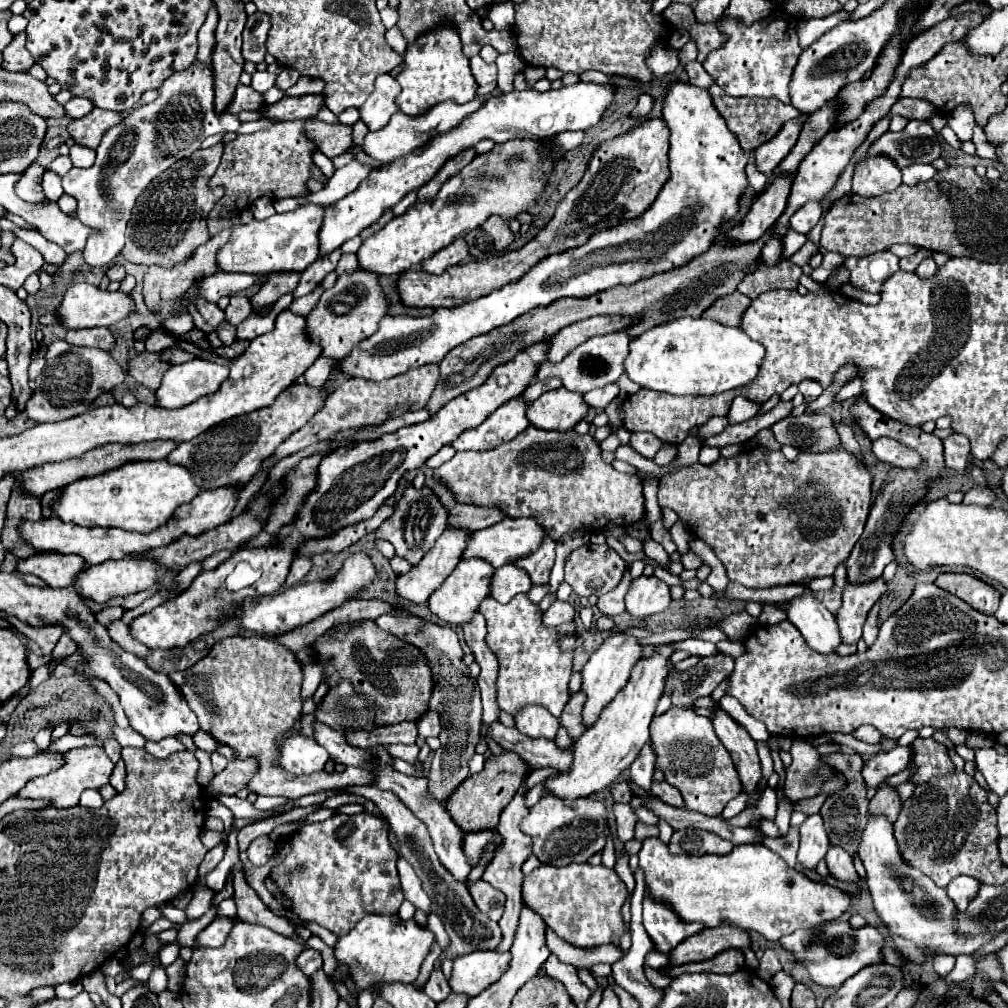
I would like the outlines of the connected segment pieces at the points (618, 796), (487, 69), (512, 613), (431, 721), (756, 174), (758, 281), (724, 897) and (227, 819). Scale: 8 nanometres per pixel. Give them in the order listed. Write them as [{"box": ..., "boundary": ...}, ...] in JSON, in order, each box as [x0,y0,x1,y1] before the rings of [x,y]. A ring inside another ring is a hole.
[{"box":[611,781,633,803],"boundary":[[[621,781],[621,783],[615,783],[611,787],[611,795],[613,795],[613,799],[617,803],[629,803],[631,797],[633,797],[633,791],[631,791],[631,787],[625,781]]]},{"box":[471,55,497,95],"boundary":[[[479,55],[471,57],[471,71],[473,77],[479,85],[477,95],[489,95],[497,87],[497,65],[495,63],[485,63]]]},{"box":[479,595,573,717],"boundary":[[[515,595],[507,605],[495,603],[495,599],[485,597],[479,613],[487,619],[487,645],[499,659],[499,677],[497,677],[497,703],[507,713],[515,715],[519,707],[527,703],[539,703],[551,715],[559,717],[563,707],[569,701],[567,683],[571,677],[571,659],[573,653],[563,653],[559,641],[565,635],[559,635],[553,627],[541,623],[541,611],[527,595]]]},{"box":[419,711,441,737],"boundary":[[[427,711],[427,715],[423,715],[419,721],[419,735],[421,737],[439,737],[441,733],[441,719],[439,719],[439,713],[435,711]]]},{"box":[745,151,767,191],"boundary":[[[749,151],[749,161],[747,161],[747,167],[745,167],[745,173],[747,173],[747,179],[749,179],[749,185],[755,189],[755,191],[761,191],[767,183],[767,177],[757,169],[755,165],[755,153]]]},{"box":[739,259,801,299],"boundary":[[[783,259],[779,267],[759,267],[755,273],[747,275],[739,283],[739,291],[749,299],[755,299],[763,291],[771,289],[797,289],[801,267],[793,265],[789,259]]]},{"box":[639,837,851,941],"boundary":[[[649,837],[643,841],[643,849],[639,851],[639,867],[645,873],[645,891],[655,903],[669,905],[681,921],[687,923],[703,923],[705,927],[715,927],[721,923],[739,925],[743,929],[755,929],[759,931],[767,941],[779,941],[783,935],[789,935],[797,929],[811,929],[821,923],[833,921],[841,917],[847,907],[851,905],[851,897],[841,893],[839,889],[831,885],[821,885],[805,875],[797,873],[795,869],[789,869],[787,863],[767,849],[765,845],[735,845],[731,853],[727,855],[703,855],[703,857],[691,857],[691,855],[671,855],[667,845],[661,843],[657,837]]]},{"box":[207,799,234,846],"boundary":[[[213,799],[209,802],[207,815],[211,817],[220,818],[223,821],[224,831],[223,831],[222,842],[224,842],[225,846],[227,846],[227,842],[228,842],[227,836],[230,832],[230,827],[234,820],[234,816],[232,812],[222,803],[219,803],[219,801]]]}]

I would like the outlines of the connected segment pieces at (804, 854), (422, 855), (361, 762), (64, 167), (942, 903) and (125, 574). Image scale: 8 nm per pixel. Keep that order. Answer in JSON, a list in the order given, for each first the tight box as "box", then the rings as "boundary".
[{"box":[797,815,829,869],"boundary":[[[809,815],[805,823],[799,827],[801,847],[797,853],[797,861],[805,869],[815,869],[821,859],[825,859],[829,849],[829,837],[823,827],[821,815]]]},{"box":[339,785,501,969],"boundary":[[[347,785],[347,787],[339,787],[343,793],[347,795],[359,795],[359,797],[365,797],[369,801],[373,801],[379,811],[387,817],[387,821],[391,823],[397,839],[399,839],[399,849],[401,849],[401,855],[413,865],[415,873],[419,875],[419,879],[423,881],[423,889],[427,891],[427,895],[431,897],[433,901],[433,911],[435,915],[443,921],[449,937],[451,937],[451,945],[441,953],[441,957],[437,959],[435,963],[435,969],[441,967],[441,959],[443,957],[459,957],[459,955],[467,955],[467,953],[473,953],[473,951],[493,951],[497,945],[499,945],[499,939],[501,939],[501,931],[499,931],[499,925],[491,919],[487,919],[487,915],[479,913],[465,883],[455,883],[455,879],[451,879],[451,875],[447,875],[447,869],[441,867],[439,863],[439,857],[435,855],[433,847],[431,847],[431,837],[427,835],[427,827],[421,819],[417,819],[403,803],[401,799],[393,793],[393,791],[383,791],[379,787],[371,787],[371,785],[365,785],[365,787],[359,787],[359,785]]]},{"box":[315,721,369,767],"boundary":[[[315,721],[315,741],[325,747],[331,755],[331,761],[353,765],[353,767],[367,767],[369,755],[365,749],[357,749],[347,745],[345,735],[339,735],[339,731],[331,731],[331,727],[323,727]]]},{"box":[45,157,73,175],"boundary":[[[55,157],[55,161],[51,161],[45,169],[47,169],[47,171],[53,171],[53,173],[57,173],[57,175],[65,175],[71,167],[73,167],[73,165],[71,165],[71,159],[69,159],[69,157]]]},{"box":[859,819,995,955],"boundary":[[[871,819],[867,823],[867,829],[863,831],[861,843],[859,843],[859,857],[867,871],[867,887],[875,905],[877,915],[883,919],[885,927],[905,937],[913,943],[917,943],[921,949],[933,953],[933,955],[971,955],[981,945],[989,943],[995,935],[975,935],[975,937],[961,937],[955,935],[955,907],[951,899],[947,899],[945,889],[935,887],[927,875],[921,871],[915,871],[915,867],[909,867],[899,859],[897,841],[893,837],[893,825],[887,823],[887,819]]]},{"box":[73,557,159,603],"boundary":[[[127,557],[123,561],[107,561],[107,563],[91,565],[85,571],[81,571],[73,587],[77,593],[85,595],[87,599],[93,599],[95,603],[107,603],[113,597],[125,597],[125,595],[149,589],[157,579],[157,569],[159,569],[159,565],[153,559]]]}]

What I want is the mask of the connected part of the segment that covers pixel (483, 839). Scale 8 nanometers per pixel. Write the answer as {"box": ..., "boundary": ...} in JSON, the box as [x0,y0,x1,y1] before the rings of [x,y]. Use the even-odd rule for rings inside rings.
{"box":[463,829,501,867],"boundary":[[[483,829],[483,831],[463,831],[463,851],[471,867],[479,865],[485,847],[493,843],[495,849],[501,845],[501,835],[497,829]]]}

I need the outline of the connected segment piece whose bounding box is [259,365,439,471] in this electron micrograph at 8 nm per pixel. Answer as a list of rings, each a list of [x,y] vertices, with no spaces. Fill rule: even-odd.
[[[423,365],[423,367],[411,369],[411,371],[403,373],[403,375],[395,375],[391,379],[379,381],[379,383],[371,383],[371,381],[365,381],[365,379],[349,379],[349,381],[345,381],[343,385],[339,385],[325,399],[325,405],[309,419],[307,427],[295,431],[295,435],[285,439],[285,443],[279,445],[277,451],[263,461],[259,471],[267,471],[275,463],[279,463],[283,457],[289,457],[289,455],[293,455],[293,453],[297,453],[297,451],[301,451],[307,445],[313,445],[317,441],[327,441],[339,431],[347,431],[351,427],[363,427],[363,425],[381,423],[385,419],[399,417],[399,415],[403,415],[407,411],[423,409],[427,399],[431,397],[431,391],[435,389],[435,381],[439,381],[437,365]]]

